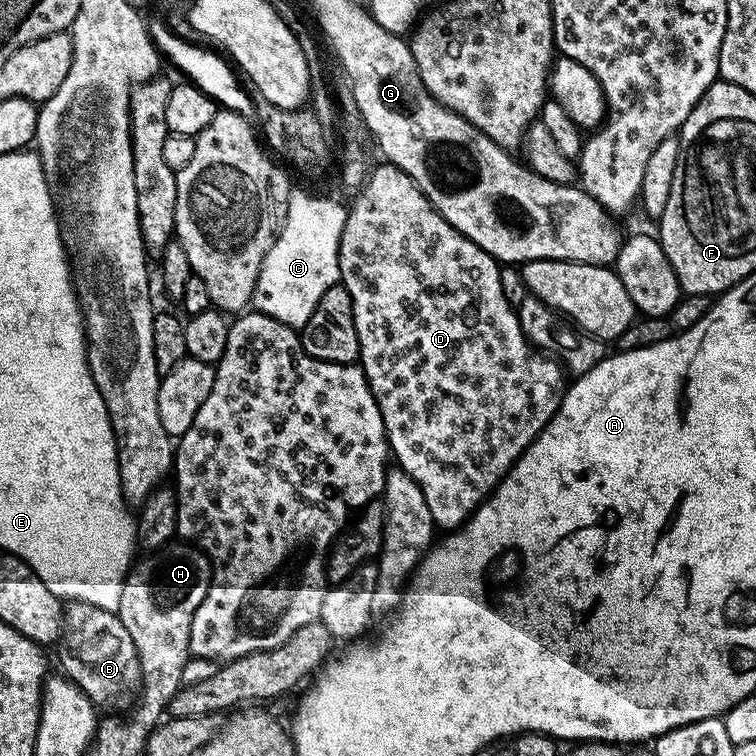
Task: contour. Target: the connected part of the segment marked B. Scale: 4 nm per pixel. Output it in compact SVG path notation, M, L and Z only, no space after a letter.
M81 600L65 603L64 632L58 641L59 648L59 671L76 684L97 709L115 709L112 708L115 704L124 704L137 695L141 687L138 650L134 650L130 633L122 626L117 613Z

